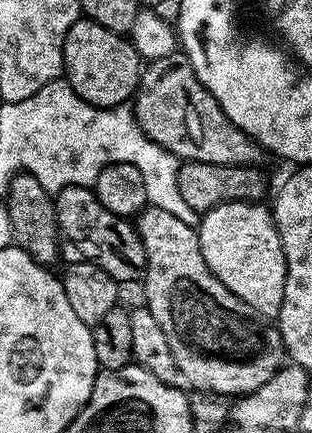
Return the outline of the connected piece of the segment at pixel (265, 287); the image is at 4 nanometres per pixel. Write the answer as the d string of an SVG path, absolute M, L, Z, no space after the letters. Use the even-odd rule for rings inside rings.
M260 201L220 203L214 209L203 212L198 234L202 257L210 273L214 273L214 277L218 277L218 281L234 293L234 297L250 305L250 309L265 317L276 317L282 309L288 266L276 228L276 216L264 205Z

